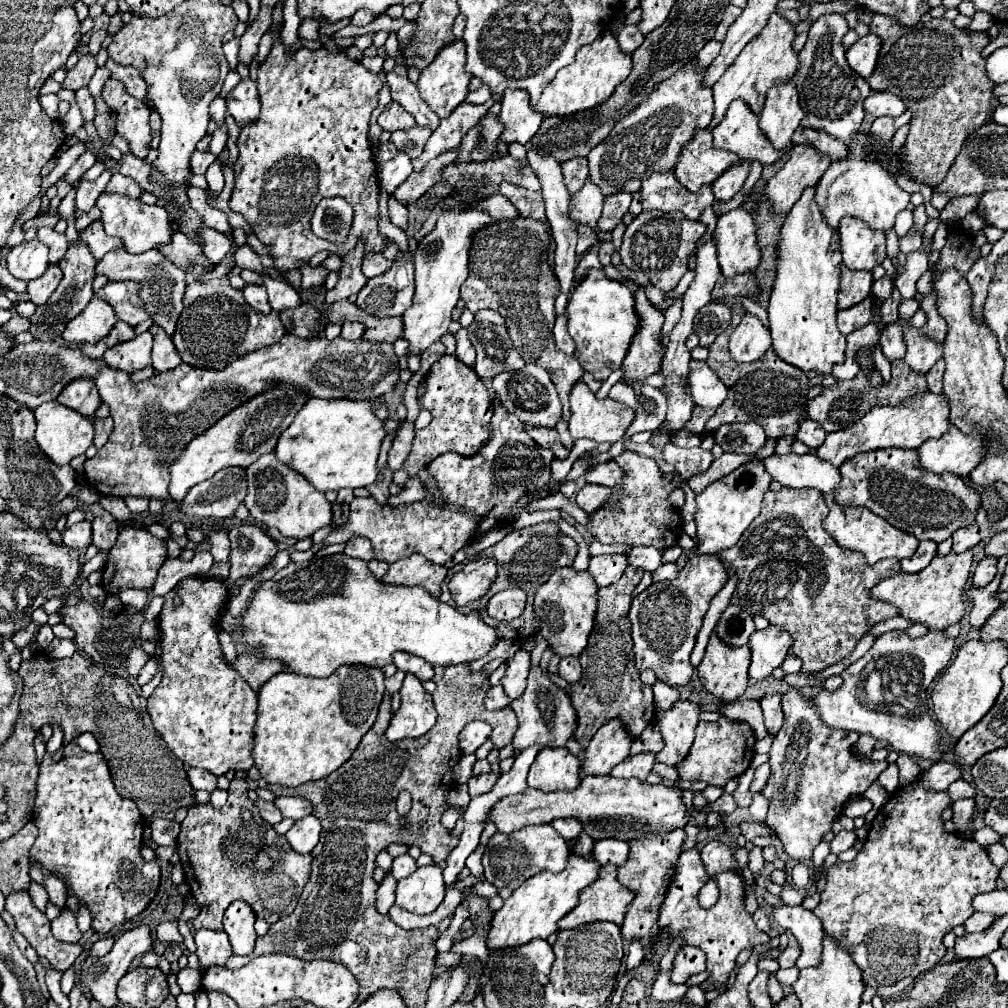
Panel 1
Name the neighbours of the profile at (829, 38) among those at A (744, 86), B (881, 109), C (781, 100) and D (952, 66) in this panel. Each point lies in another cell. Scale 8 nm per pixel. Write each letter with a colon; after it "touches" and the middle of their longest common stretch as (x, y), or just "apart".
A: touches (797, 66)
B: touches (863, 102)
C: touches (798, 101)
D: touches (868, 84)

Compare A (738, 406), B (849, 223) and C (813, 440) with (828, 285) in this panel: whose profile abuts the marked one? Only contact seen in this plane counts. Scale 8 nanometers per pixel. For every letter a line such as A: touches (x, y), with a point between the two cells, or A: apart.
A: touches (788, 363)
B: touches (841, 255)
C: apart

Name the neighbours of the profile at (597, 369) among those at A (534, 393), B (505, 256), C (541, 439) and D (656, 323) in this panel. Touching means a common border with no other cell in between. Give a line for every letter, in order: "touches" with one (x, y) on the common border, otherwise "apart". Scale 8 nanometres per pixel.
A: apart
B: touches (579, 362)
C: apart
D: touches (636, 331)

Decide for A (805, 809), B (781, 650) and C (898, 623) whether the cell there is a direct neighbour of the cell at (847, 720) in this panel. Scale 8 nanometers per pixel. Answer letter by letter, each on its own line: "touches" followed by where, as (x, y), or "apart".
A: touches (830, 725)
B: apart
C: touches (890, 631)

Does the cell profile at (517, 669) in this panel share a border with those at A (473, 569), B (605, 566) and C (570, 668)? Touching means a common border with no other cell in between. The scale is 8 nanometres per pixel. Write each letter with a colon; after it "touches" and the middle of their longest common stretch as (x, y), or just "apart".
A: apart
B: apart
C: apart

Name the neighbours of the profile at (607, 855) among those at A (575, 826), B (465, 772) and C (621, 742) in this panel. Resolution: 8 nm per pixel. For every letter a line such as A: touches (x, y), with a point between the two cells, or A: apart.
A: apart
B: apart
C: apart

